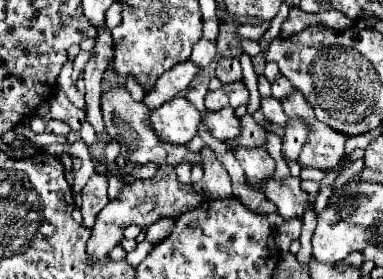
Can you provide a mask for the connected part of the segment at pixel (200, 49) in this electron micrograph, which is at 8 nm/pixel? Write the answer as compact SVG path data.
M199 41L195 47L193 47L193 53L191 53L191 63L195 63L197 67L205 67L211 63L211 59L215 57L217 53L217 45L211 43L211 41Z

